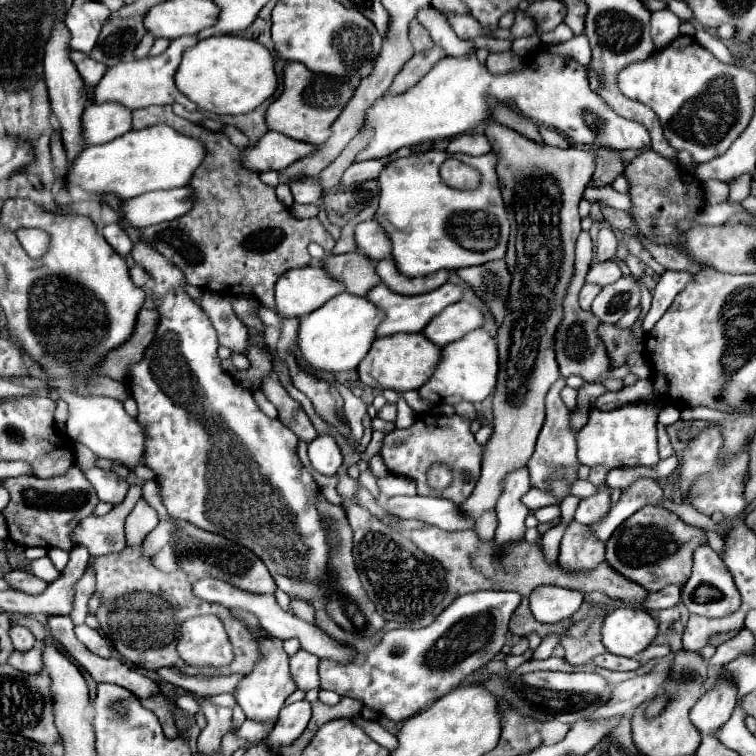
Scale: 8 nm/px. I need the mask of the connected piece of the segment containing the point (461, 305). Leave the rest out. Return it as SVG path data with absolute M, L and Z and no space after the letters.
M457 302L447 306L431 324L423 330L423 334L435 342L437 346L447 346L451 342L457 342L471 330L483 328L485 314L471 306L469 302Z

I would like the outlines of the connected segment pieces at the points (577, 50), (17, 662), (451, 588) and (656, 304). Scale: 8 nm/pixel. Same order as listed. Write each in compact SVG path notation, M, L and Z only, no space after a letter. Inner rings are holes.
M573 36L569 42L565 44L559 44L559 46L543 46L545 50L555 50L557 54L563 54L563 56L573 56L579 64L587 66L591 62L591 48L589 48L589 42L585 36Z
M39 644L33 646L33 650L27 650L27 652L19 652L19 650L13 650L13 654L9 656L9 662L17 668L17 670L23 670L27 674L39 674L43 670L43 656L41 656L41 648Z
M425 526L421 530L413 530L411 532L411 540L417 544L419 550L423 550L427 556L435 558L443 568L445 568L445 582L447 582L447 592L443 602L435 608L435 616L457 596L461 594L471 594L471 592L479 592L479 590L515 590L521 594L521 604L517 606L517 610L511 616L509 622L509 630L517 636L529 636L531 632L539 632L541 638L545 638L547 634L553 632L563 632L567 630L567 626L571 626L569 618L557 624L541 624L533 618L531 610L529 610L529 594L537 588L537 586L561 586L561 588L577 588L583 594L589 592L605 592L607 596L613 596L617 600L627 600L627 602L637 602L641 604L643 598L647 596L647 590L635 582L631 582L629 578L623 578L623 574L619 574L617 570L613 570L607 562L601 562L597 568L593 570L579 570L579 572L569 572L563 570L559 566L559 562L551 564L545 560L541 542L531 544L525 538L517 540L517 542L509 542L501 548L497 548L495 540L481 540L473 530L467 532L445 532L433 526Z
M667 270L661 280L657 282L657 288L653 292L653 302L651 302L651 308L647 312L647 316L643 318L641 322L641 328L643 332L647 334L655 324L657 320L665 314L665 310L671 306L673 298L679 294L679 290L691 280L693 276L691 274L683 274L683 272L671 272Z

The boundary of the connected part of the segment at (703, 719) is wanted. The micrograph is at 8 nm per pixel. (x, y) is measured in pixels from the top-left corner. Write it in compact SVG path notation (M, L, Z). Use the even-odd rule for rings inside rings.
M715 686L715 690L697 700L691 710L691 722L701 736L713 736L731 716L735 702L735 690L731 686Z

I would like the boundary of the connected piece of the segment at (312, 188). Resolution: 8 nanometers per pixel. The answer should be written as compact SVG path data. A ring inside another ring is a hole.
M307 178L307 182L289 182L295 202L299 204L317 204L323 190L319 190L317 178Z

